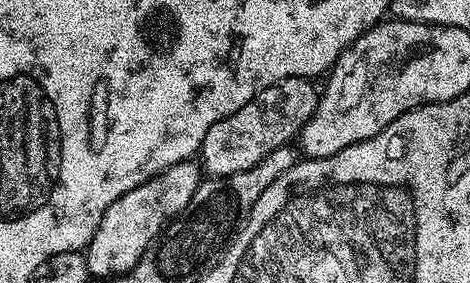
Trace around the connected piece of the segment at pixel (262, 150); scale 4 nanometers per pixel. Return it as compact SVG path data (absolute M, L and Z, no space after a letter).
M309 78L280 80L276 84L264 88L264 92L254 93L254 98L248 100L248 104L244 104L244 108L236 108L236 112L216 120L216 124L212 124L212 128L208 128L208 133L205 134L202 141L201 169L212 178L232 176L260 164L260 160L264 160L268 156L268 152L293 143L297 139L298 133L304 128L304 124L314 115L318 107L320 90L317 85L315 87L314 85L315 83Z

